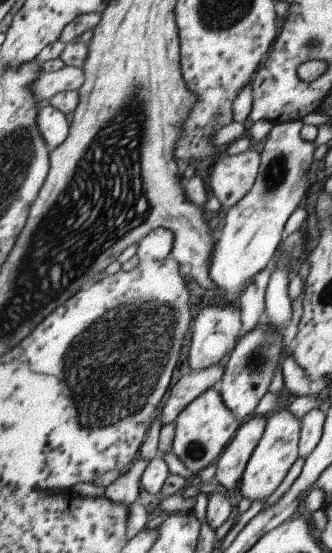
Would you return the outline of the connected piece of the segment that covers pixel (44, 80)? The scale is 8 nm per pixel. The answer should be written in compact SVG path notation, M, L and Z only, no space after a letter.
M72 66L61 67L58 71L40 72L31 83L31 95L35 103L45 104L55 93L75 91L83 83L83 71Z

